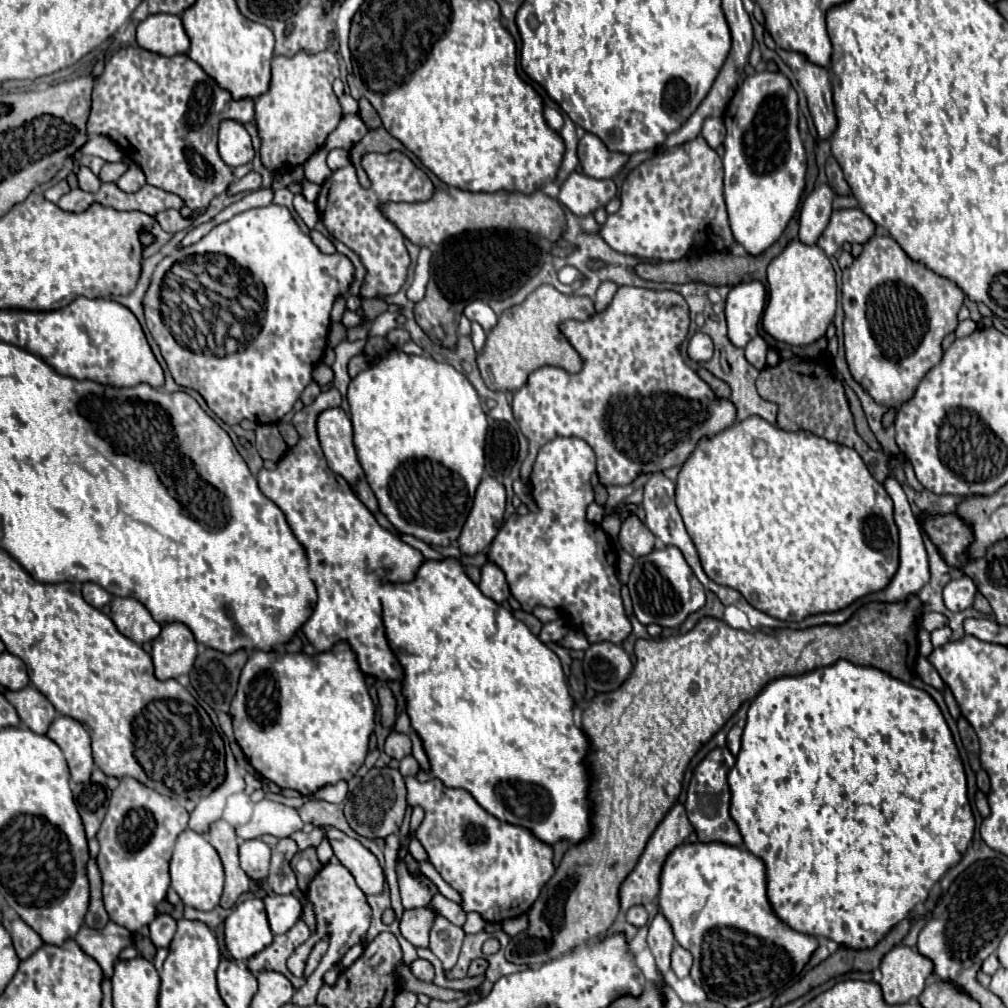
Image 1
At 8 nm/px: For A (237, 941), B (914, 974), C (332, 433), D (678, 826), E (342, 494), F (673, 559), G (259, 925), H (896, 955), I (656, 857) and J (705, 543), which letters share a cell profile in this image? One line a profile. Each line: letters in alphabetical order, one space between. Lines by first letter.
A G
B H
C
D I
E
F
J

